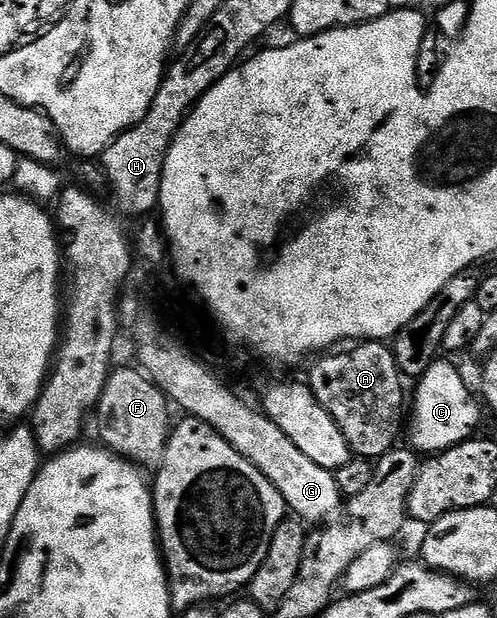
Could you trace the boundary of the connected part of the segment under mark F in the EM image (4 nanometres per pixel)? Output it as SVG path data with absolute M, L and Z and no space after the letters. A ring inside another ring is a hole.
M136 366L119 367L110 370L109 380L107 385L103 385L103 393L95 408L100 442L115 455L120 455L142 468L156 469L161 466L169 444L171 400L153 384L144 370Z

